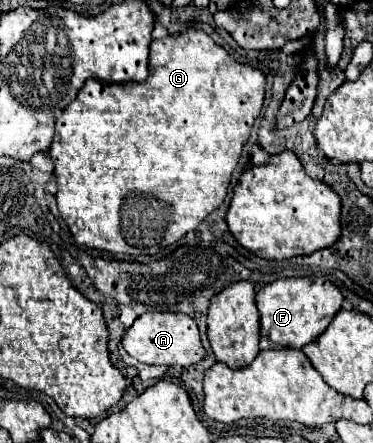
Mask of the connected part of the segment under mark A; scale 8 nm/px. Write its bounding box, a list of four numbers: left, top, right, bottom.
[121,311,205,367]

